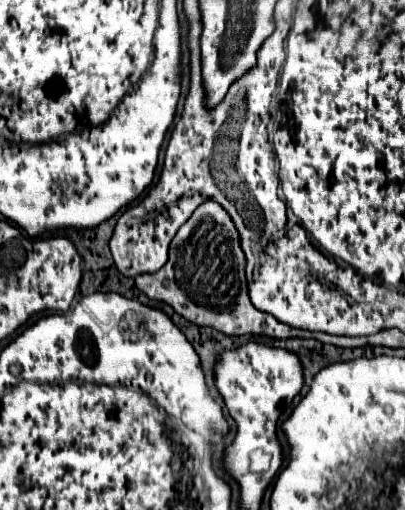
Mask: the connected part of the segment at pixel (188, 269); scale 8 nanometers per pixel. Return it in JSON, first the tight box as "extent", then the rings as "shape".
{"extent":[136,202,350,346],"shape":[[[204,202],[196,208],[190,220],[178,230],[170,244],[168,262],[154,274],[136,276],[136,286],[150,300],[166,302],[176,314],[184,316],[188,322],[198,326],[212,326],[228,336],[272,336],[272,338],[316,338],[324,344],[350,346],[346,336],[330,336],[324,332],[310,332],[300,328],[290,328],[278,322],[272,314],[260,312],[252,306],[248,298],[246,278],[244,278],[244,252],[238,244],[238,232],[230,216],[216,202]]]}

